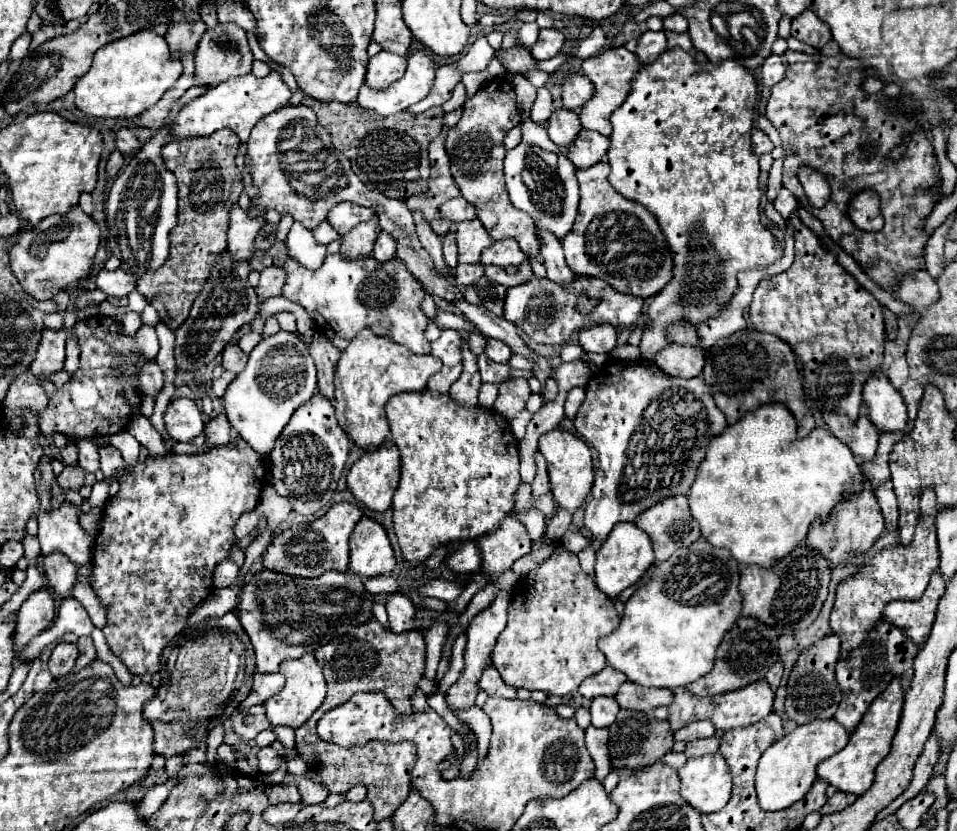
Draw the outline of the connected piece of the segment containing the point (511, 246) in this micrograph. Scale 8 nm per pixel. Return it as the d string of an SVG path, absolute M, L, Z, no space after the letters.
M505 237L501 241L495 241L491 247L487 247L481 253L481 263L483 265L521 265L525 261L525 253L519 249L519 243L513 237Z

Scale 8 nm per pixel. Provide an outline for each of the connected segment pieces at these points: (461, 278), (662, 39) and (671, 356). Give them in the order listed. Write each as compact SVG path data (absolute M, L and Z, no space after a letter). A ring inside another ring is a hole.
M459 265L455 269L455 279L461 287L467 287L467 285L473 285L479 277L483 277L483 265Z
M647 31L641 35L639 39L639 47L635 49L635 53L639 55L639 59L643 59L643 63L655 61L663 51L667 49L667 37L665 31Z
M673 343L655 355L655 363L673 377L697 377L703 371L705 355L699 347Z

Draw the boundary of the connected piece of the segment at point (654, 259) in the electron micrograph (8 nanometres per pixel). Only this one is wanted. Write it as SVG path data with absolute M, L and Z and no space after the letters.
M599 161L587 169L577 169L581 203L573 229L563 237L563 251L575 275L603 277L621 293L651 297L671 279L671 253L657 225L657 219L637 201L619 195L607 181L609 163Z

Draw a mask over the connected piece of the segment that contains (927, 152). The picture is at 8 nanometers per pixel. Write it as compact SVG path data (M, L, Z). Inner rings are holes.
M787 51L785 59L789 63L787 75L771 89L767 103L767 119L779 131L781 141L795 145L795 153L785 155L783 163L783 187L787 187L797 201L815 215L831 239L841 245L863 271L879 283L883 289L891 289L899 275L913 269L923 269L923 247L927 233L923 233L925 217L931 213L939 197L929 197L921 189L927 189L939 181L939 175L933 173L935 157L933 145L925 133L921 133L911 121L909 115L903 117L901 111L889 109L889 99L883 93L867 95L861 91L865 75L861 73L861 61L851 59L843 53L835 57L825 57L821 53L807 55L801 51ZM903 133L913 133L905 155L901 161L887 161L887 153L901 143ZM801 167L811 167L827 177L831 187L831 197L825 207L815 209L807 203L803 187L797 179ZM885 171L885 181L873 185L881 199L881 215L885 225L877 233L867 233L855 227L847 215L849 201L867 185L859 185L861 175Z

